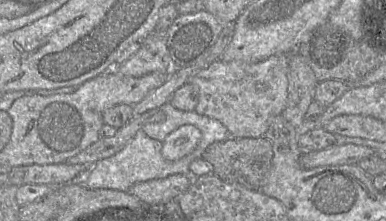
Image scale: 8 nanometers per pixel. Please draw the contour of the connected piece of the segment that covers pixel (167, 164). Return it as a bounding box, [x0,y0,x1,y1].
[70,103,231,192]

